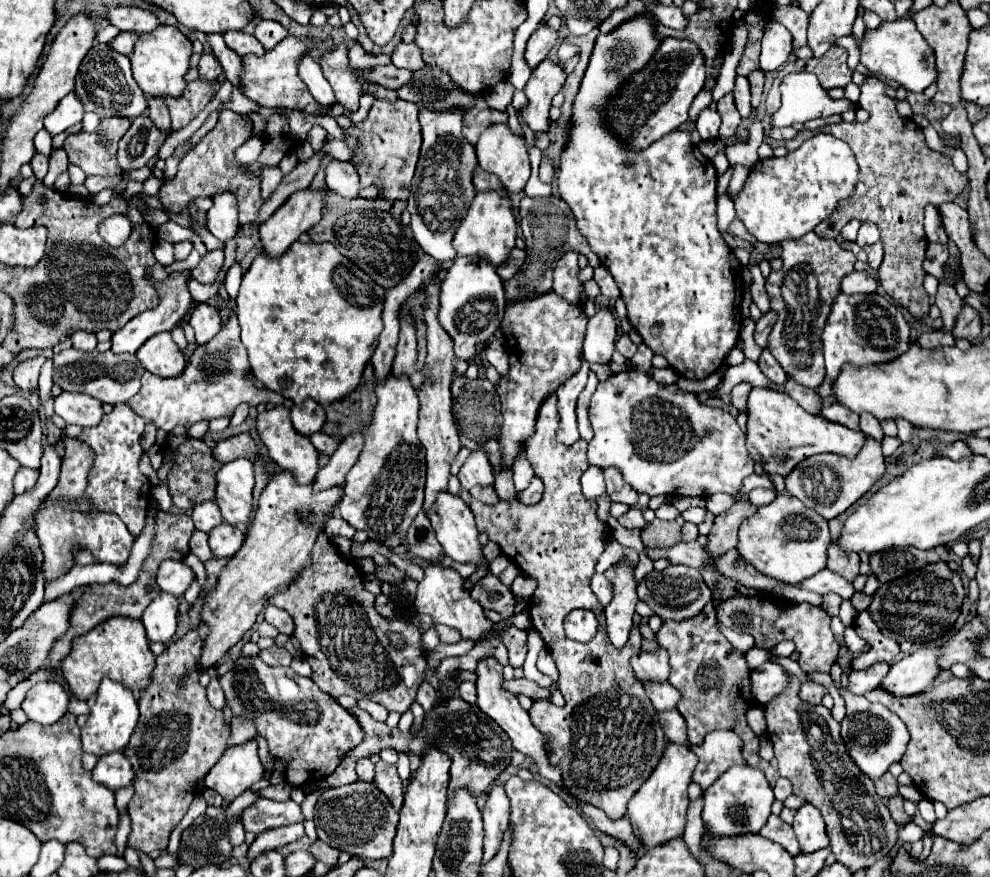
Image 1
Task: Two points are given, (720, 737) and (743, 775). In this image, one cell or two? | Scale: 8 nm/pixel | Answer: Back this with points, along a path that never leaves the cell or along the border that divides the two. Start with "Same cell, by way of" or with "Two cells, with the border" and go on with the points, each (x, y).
Two cells, with the border (704, 792), (720, 776), (722, 776), (724, 772), (727, 772), (729, 770), (729, 767), (744, 765), (747, 763)

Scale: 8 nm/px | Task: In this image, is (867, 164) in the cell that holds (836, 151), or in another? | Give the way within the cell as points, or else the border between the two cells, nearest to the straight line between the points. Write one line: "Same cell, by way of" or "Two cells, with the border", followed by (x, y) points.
Two cells, with the border (846, 198), (849, 198), (849, 195), (854, 191), (858, 179), (856, 157), (852, 149), (849, 149), (845, 142), (842, 142), (835, 136), (818, 131)

